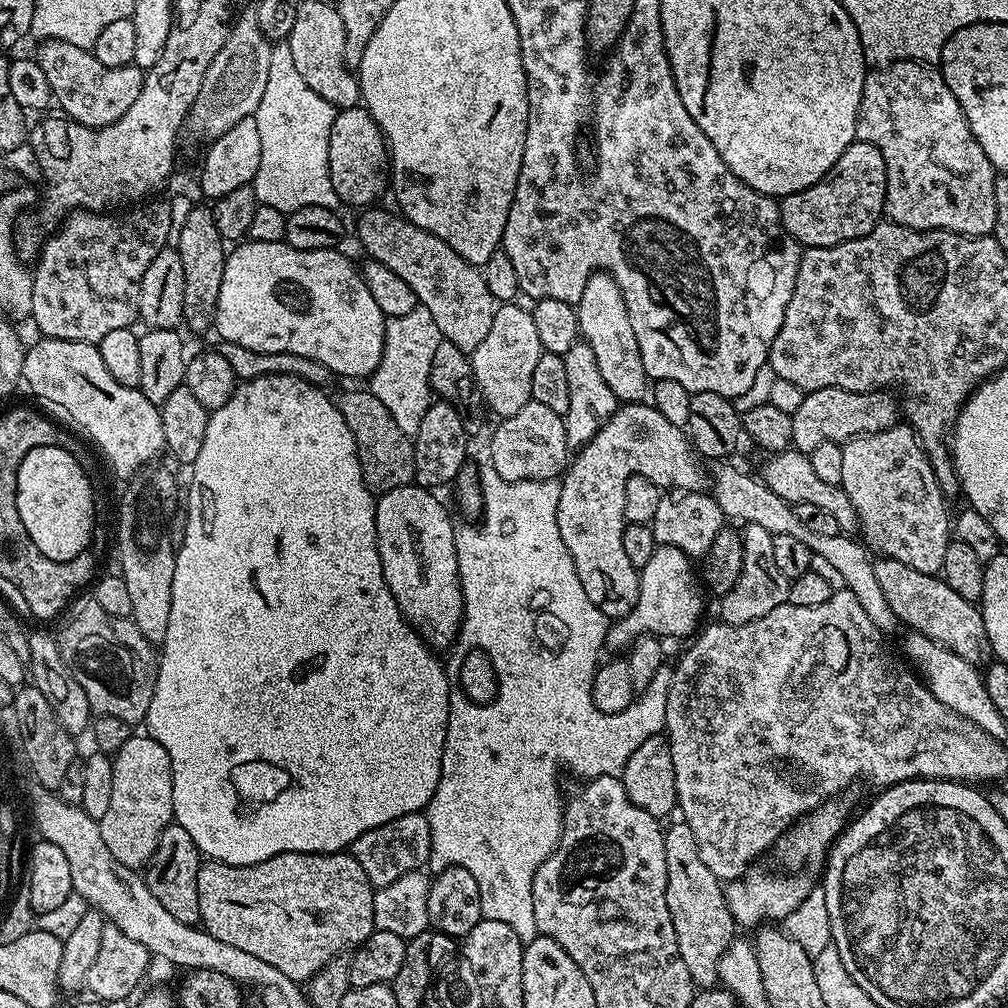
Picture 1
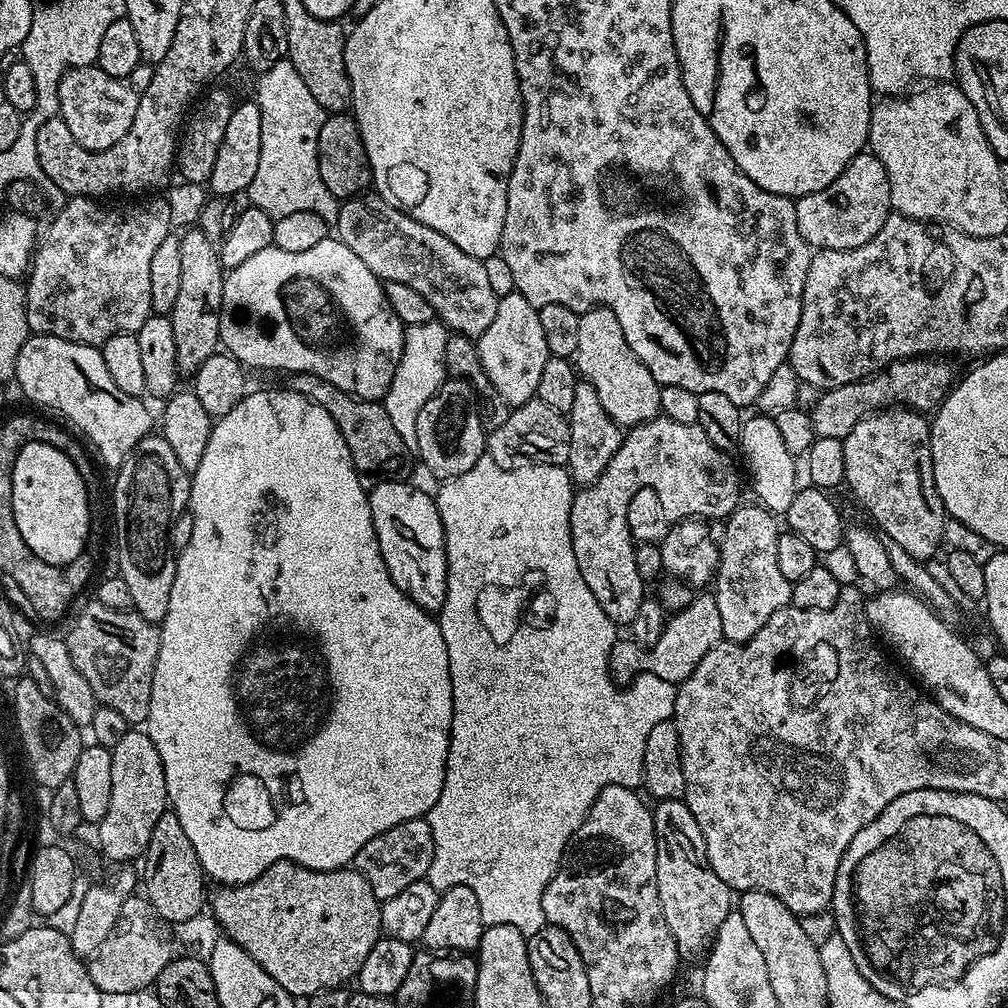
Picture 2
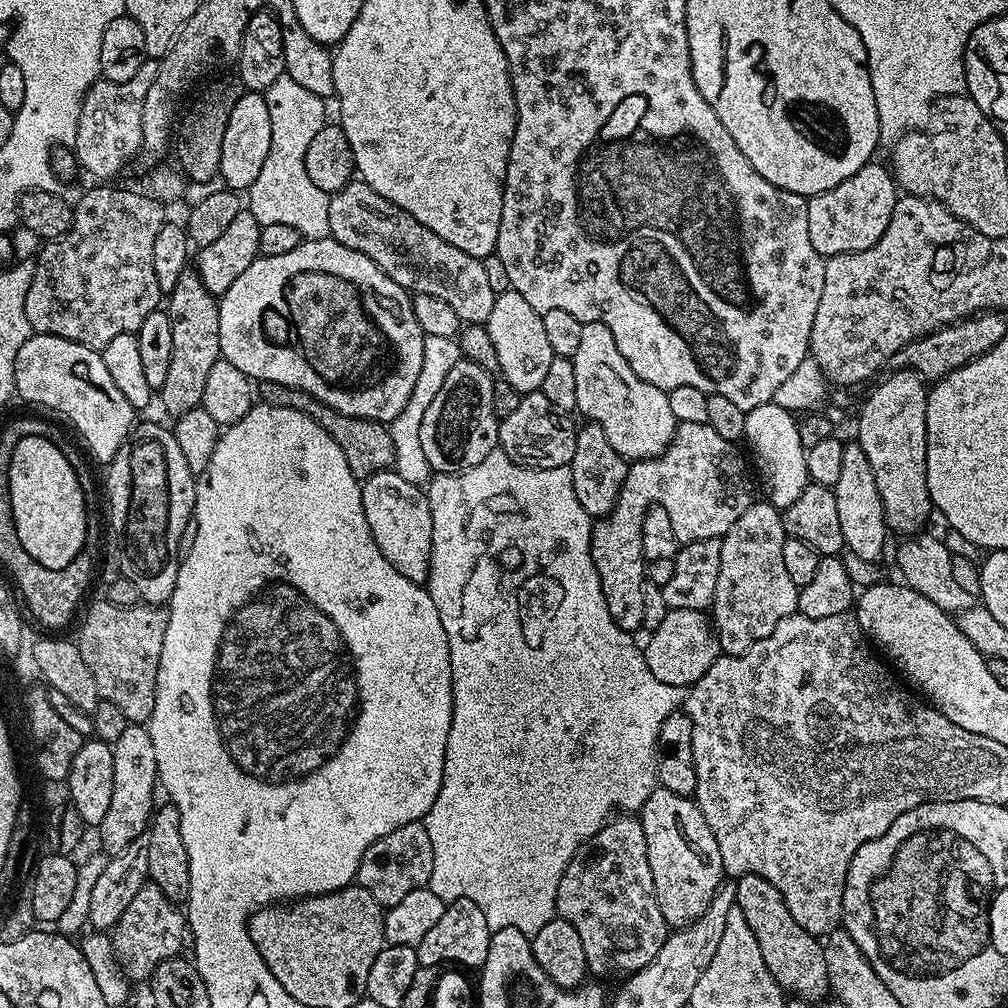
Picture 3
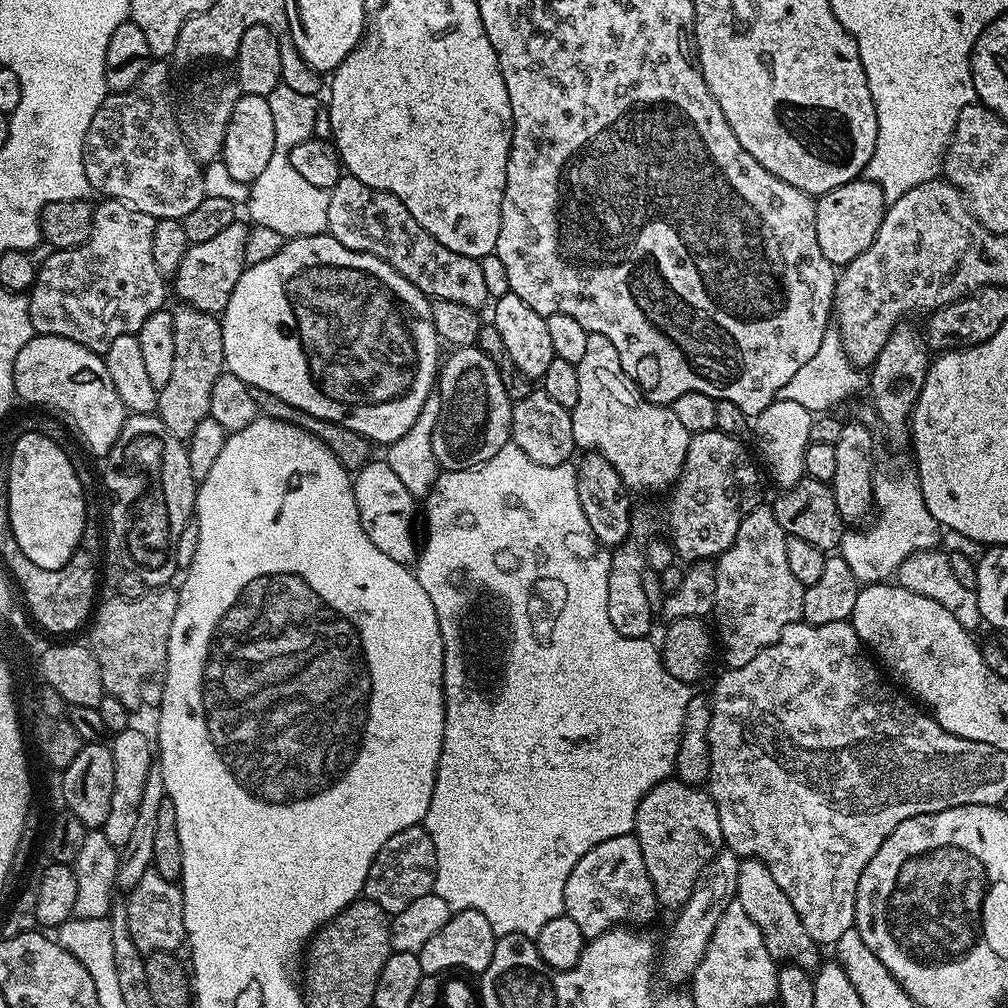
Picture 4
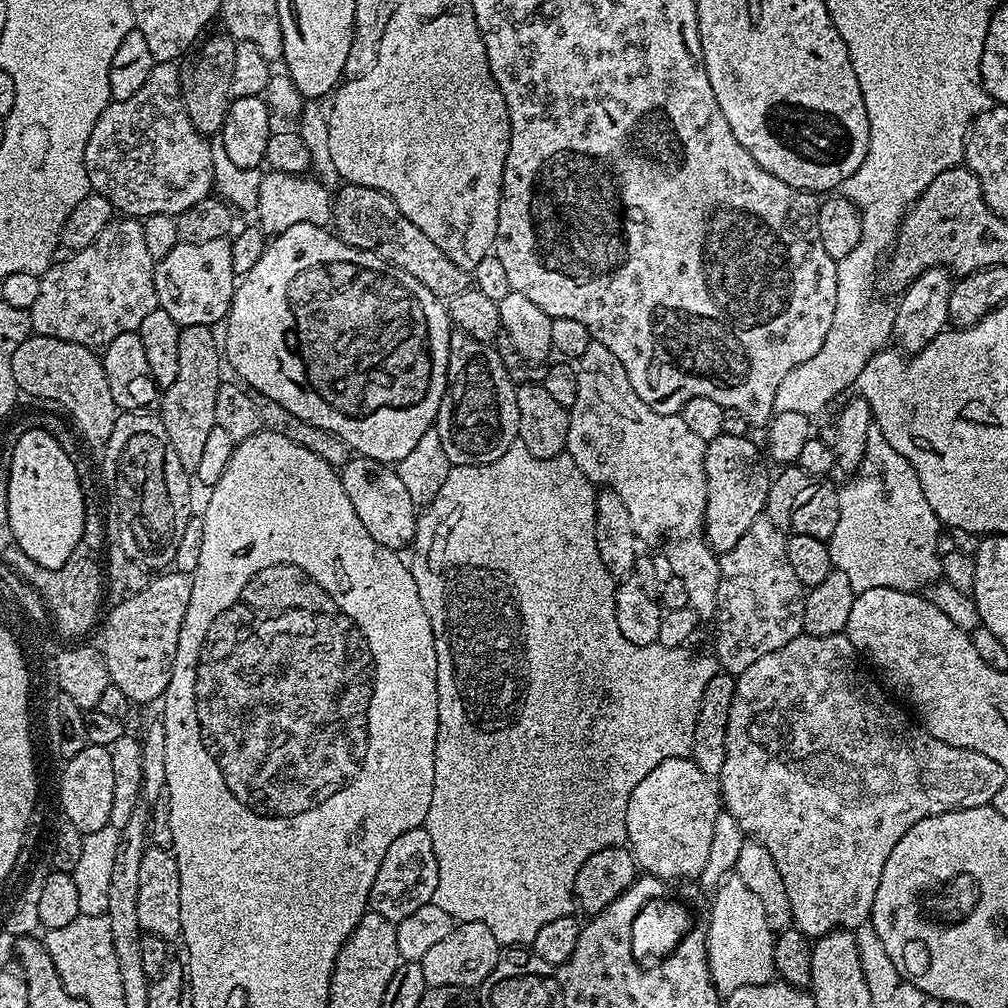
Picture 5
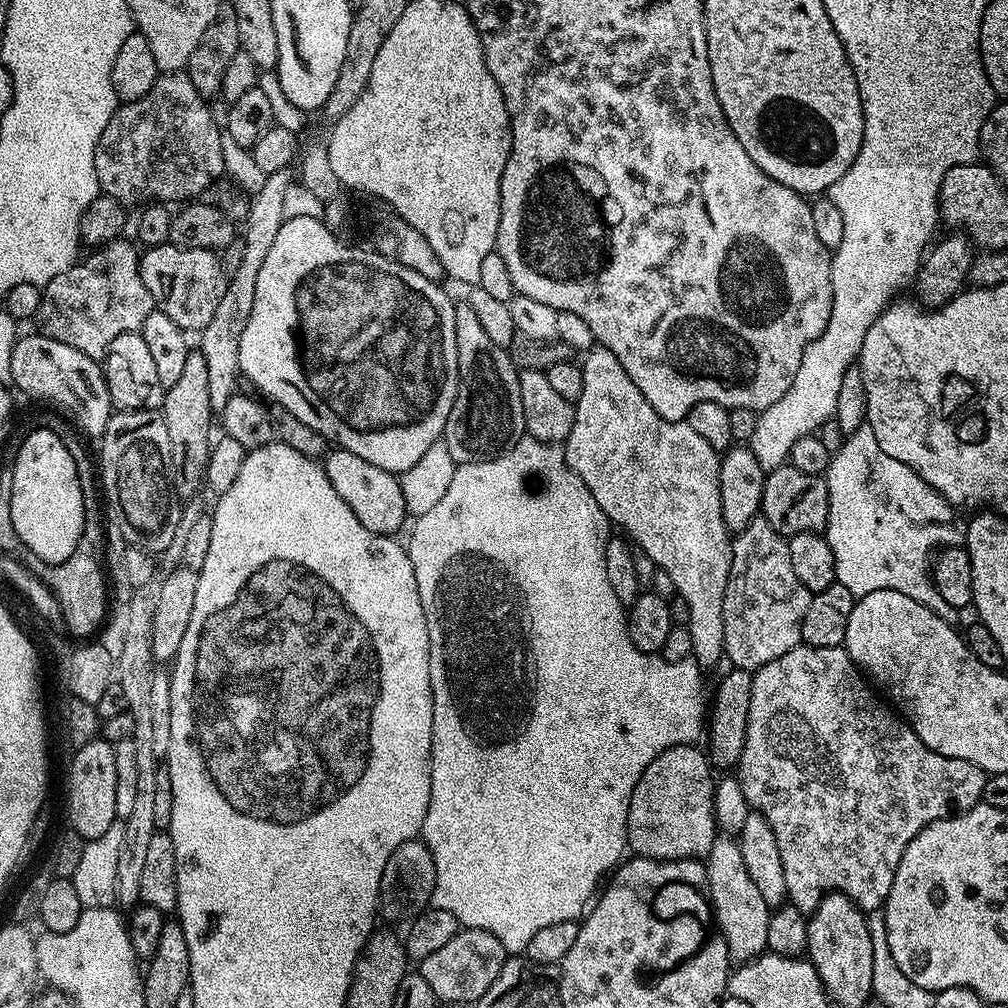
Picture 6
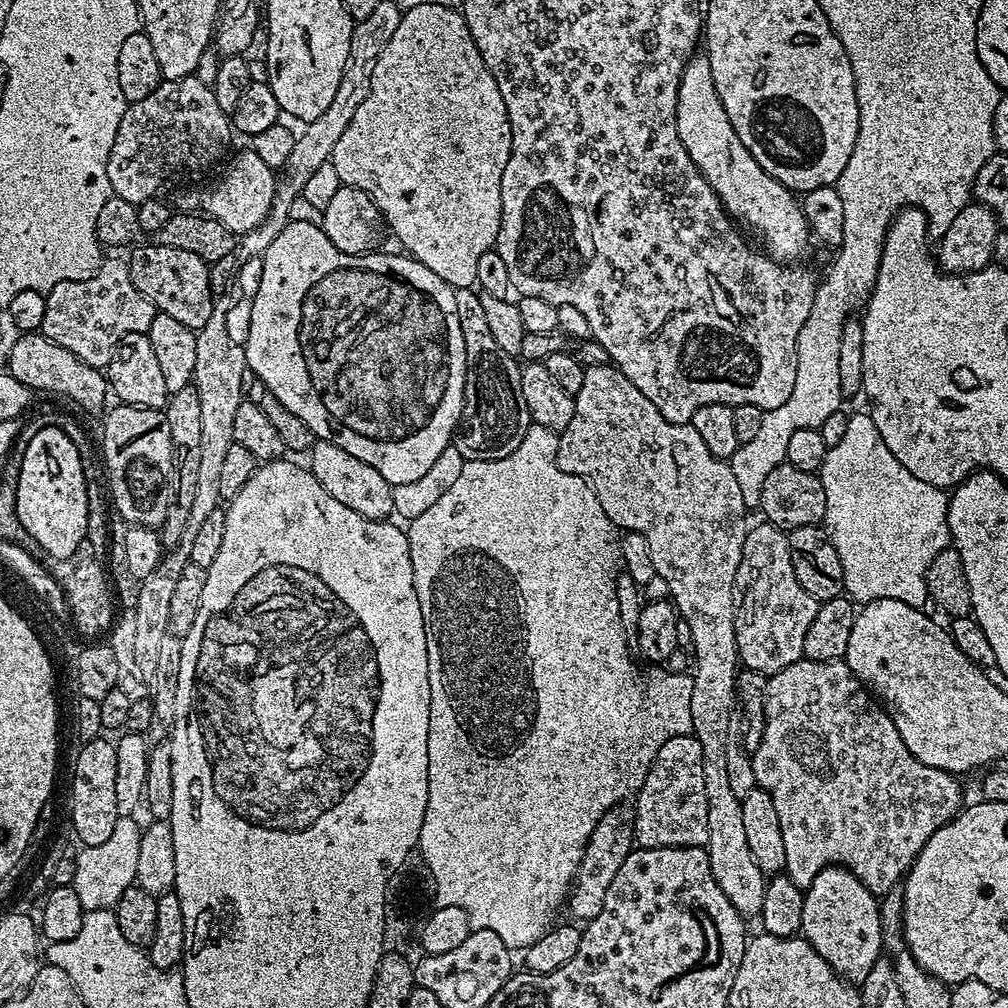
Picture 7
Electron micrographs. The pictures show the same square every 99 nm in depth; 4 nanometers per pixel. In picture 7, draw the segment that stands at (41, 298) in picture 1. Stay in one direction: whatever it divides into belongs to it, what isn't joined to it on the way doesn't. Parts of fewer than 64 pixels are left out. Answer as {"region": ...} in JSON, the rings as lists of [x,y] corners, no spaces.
{"region":[[[105,259],[94,274],[81,280],[58,282],[45,295],[45,314],[39,335],[70,350],[82,363],[91,368],[107,369],[114,350],[126,334],[148,333],[157,310],[134,286],[130,270],[123,259]]]}

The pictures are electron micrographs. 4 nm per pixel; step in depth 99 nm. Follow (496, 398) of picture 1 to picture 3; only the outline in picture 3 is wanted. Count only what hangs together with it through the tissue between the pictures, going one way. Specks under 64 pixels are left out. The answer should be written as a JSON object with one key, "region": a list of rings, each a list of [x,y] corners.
{"region":[[[511,290],[501,292],[494,302],[494,310],[490,310],[487,330],[494,350],[498,353],[498,372],[521,394],[535,392],[542,386],[542,377],[548,372],[552,361],[550,342],[546,338],[546,330],[542,326],[542,315],[522,298],[522,294]]]}

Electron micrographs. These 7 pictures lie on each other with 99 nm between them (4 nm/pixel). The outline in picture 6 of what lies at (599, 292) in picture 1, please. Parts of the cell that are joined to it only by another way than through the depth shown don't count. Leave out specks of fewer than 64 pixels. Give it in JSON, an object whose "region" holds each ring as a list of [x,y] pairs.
{"region":[[[593,347],[582,360],[582,398],[574,405],[574,430],[564,441],[564,460],[586,482],[594,502],[602,506],[609,521],[625,528],[636,539],[635,547],[665,571],[676,587],[675,595],[686,598],[690,606],[687,630],[692,639],[692,656],[701,666],[716,664],[724,656],[722,602],[726,582],[730,578],[732,542],[722,516],[720,489],[721,457],[684,420],[667,420],[659,416],[642,398],[642,390],[630,382],[630,374],[622,370],[618,358],[610,350]]]}

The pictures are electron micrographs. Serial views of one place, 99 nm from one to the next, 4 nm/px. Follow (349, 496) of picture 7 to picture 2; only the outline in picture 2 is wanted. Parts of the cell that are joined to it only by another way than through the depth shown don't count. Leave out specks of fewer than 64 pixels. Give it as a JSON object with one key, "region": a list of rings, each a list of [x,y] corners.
{"region":[[[382,480],[373,483],[368,492],[372,525],[378,538],[378,546],[382,558],[386,562],[386,570],[390,570],[390,578],[402,594],[406,594],[419,608],[433,614],[439,613],[446,602],[446,586],[448,585],[448,555],[444,545],[444,527],[438,514],[433,493],[423,492],[420,488],[408,484],[404,480]]]}

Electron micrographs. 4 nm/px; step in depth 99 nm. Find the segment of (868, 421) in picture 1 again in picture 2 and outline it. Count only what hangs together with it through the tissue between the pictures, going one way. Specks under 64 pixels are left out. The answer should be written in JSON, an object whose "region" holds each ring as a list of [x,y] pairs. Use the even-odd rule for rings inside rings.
{"region":[[[936,354],[930,356],[909,356],[907,360],[896,360],[867,376],[865,380],[855,380],[837,388],[821,391],[816,405],[810,408],[812,425],[817,436],[843,440],[862,418],[871,412],[878,412],[893,406],[903,406],[921,414],[931,413],[939,408],[957,379],[958,371],[951,364],[951,359]],[[949,360],[949,361],[948,361]]]}

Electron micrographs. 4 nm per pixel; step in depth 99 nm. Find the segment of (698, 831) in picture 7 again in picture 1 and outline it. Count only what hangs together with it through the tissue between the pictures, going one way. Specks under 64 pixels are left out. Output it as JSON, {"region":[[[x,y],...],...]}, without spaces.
{"region":[[[677,822],[669,828],[667,825],[664,841],[666,842],[666,906],[670,906],[670,922],[674,922],[674,934],[678,938],[678,954],[682,962],[686,962],[686,970],[690,970],[690,978],[697,989],[717,987],[722,954],[726,954],[726,946],[738,932],[736,919],[730,914],[730,908],[724,897],[724,884],[717,876],[710,874],[706,862],[702,862],[698,842],[694,842],[694,834],[688,824]]]}

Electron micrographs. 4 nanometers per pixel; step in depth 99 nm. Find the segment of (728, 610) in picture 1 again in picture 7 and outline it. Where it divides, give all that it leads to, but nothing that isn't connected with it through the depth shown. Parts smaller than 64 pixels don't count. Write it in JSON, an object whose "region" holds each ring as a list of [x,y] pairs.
{"region":[[[767,522],[759,523],[745,531],[742,542],[742,562],[738,562],[734,582],[734,638],[744,668],[771,674],[803,657],[806,630],[814,622],[818,601],[802,590],[802,582],[794,575],[788,532]]]}

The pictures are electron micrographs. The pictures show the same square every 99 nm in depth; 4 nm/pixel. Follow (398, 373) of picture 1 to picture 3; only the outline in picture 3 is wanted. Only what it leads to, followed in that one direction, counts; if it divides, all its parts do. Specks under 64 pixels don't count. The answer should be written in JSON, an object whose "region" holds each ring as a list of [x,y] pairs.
{"region":[[[425,336],[424,349],[422,350],[422,374],[418,374],[418,382],[414,382],[414,394],[410,394],[410,402],[406,402],[406,410],[398,414],[390,422],[390,431],[394,438],[394,450],[396,451],[396,462],[394,471],[406,482],[411,484],[427,485],[433,475],[430,462],[426,462],[426,454],[422,450],[422,418],[434,402],[438,390],[442,390],[442,382],[446,382],[446,374],[454,370],[456,363],[461,360],[460,342],[456,338],[438,338],[437,336]]]}

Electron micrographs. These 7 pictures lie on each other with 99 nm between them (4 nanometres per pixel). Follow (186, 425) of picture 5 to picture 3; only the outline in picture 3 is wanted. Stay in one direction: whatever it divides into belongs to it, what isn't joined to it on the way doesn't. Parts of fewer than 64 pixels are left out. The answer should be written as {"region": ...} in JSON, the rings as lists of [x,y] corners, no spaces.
{"region":[[[186,270],[182,278],[178,278],[178,286],[167,293],[166,311],[170,318],[170,331],[174,333],[174,350],[170,350],[170,366],[166,373],[166,382],[162,382],[158,390],[158,400],[164,403],[169,417],[175,418],[186,414],[186,410],[200,407],[206,378],[214,362],[221,359],[218,330],[220,306],[217,297],[206,290],[200,275],[194,270]]]}

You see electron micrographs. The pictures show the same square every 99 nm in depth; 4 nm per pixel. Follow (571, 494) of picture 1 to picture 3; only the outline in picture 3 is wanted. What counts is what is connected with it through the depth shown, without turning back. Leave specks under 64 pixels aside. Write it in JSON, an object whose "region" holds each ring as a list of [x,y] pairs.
{"region":[[[686,422],[685,424],[677,423],[676,433],[671,442],[668,443],[668,448],[661,456],[651,456],[649,460],[638,460],[628,464],[628,473],[625,476],[624,484],[620,488],[620,493],[617,496],[617,502],[607,516],[597,519],[592,526],[592,558],[594,566],[600,575],[600,581],[604,587],[604,597],[606,598],[606,606],[610,610],[610,618],[614,618],[616,625],[623,632],[633,634],[639,633],[644,628],[644,619],[642,618],[642,590],[646,583],[646,561],[642,552],[642,522],[644,515],[652,505],[662,506],[670,519],[670,525],[674,530],[674,536],[680,544],[688,544],[691,541],[704,541],[706,538],[723,538],[730,530],[730,526],[734,526],[734,522],[738,522],[738,518],[742,518],[742,514],[746,514],[746,510],[754,503],[752,496],[752,484],[748,481],[749,465],[744,465],[744,460],[740,457],[739,447],[734,446],[733,441],[721,438],[714,431],[714,426],[709,424],[699,424],[698,422]]]}

